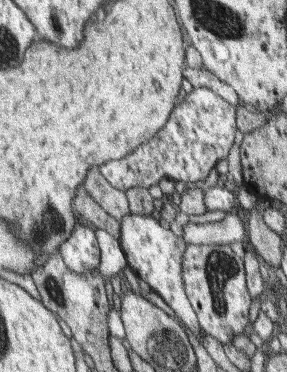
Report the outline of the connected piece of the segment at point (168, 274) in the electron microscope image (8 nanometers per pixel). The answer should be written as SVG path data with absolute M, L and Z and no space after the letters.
M141 214L125 215L121 222L121 237L119 242L122 243L122 249L127 258L130 268L140 279L150 285L153 294L158 294L174 311L180 323L192 330L192 333L199 339L203 338L205 332L201 329L196 313L190 305L190 300L186 295L183 280L182 260L186 252L187 243L180 237L174 235L169 229L164 229L152 216L142 216Z

